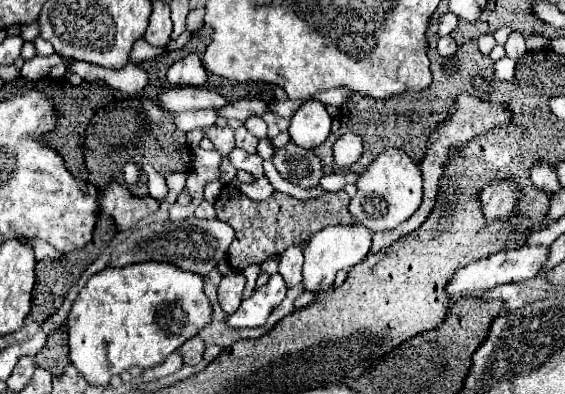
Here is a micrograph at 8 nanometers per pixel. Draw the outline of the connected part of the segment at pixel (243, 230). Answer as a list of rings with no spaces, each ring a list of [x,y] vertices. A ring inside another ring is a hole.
[[[224,186],[220,198],[216,200],[216,216],[230,224],[236,232],[234,242],[228,248],[228,262],[234,270],[244,270],[252,264],[262,264],[270,256],[280,256],[288,246],[302,246],[312,234],[326,226],[352,226],[358,224],[350,212],[348,212],[348,202],[350,196],[340,190],[340,192],[324,192],[318,198],[310,200],[296,200],[288,194],[276,192],[270,200],[266,202],[256,202],[250,200],[246,194],[242,194],[236,186]],[[288,220],[294,220],[294,224],[288,224]]]

